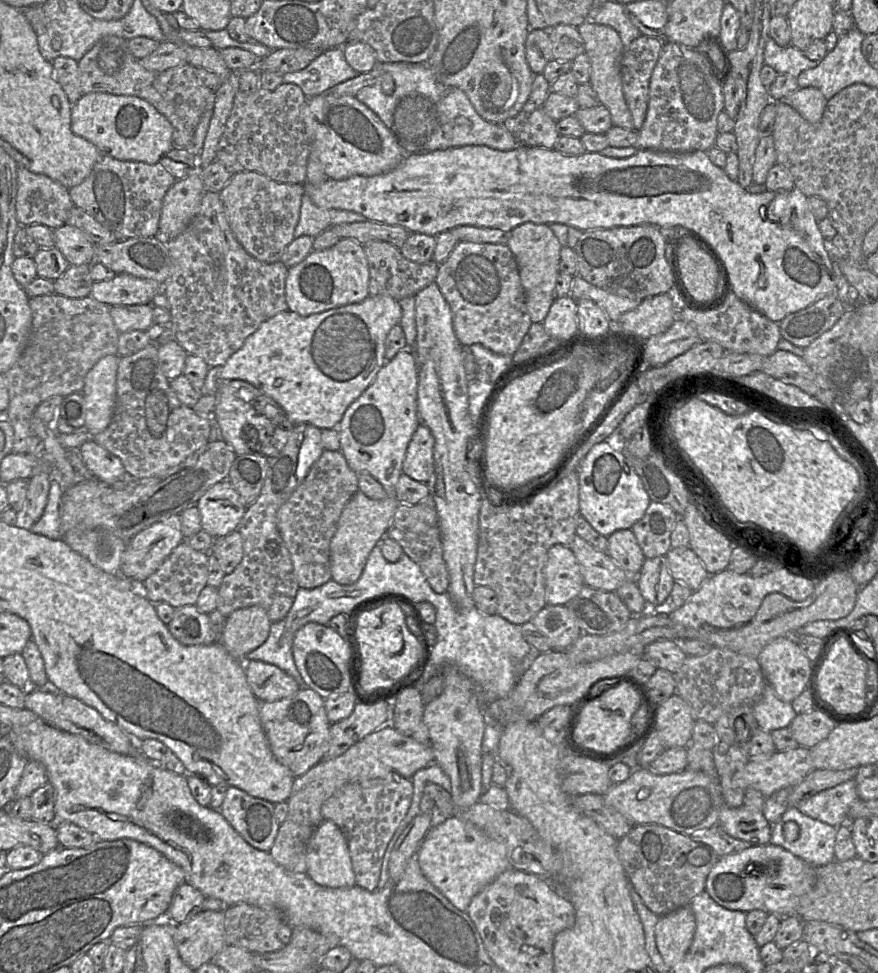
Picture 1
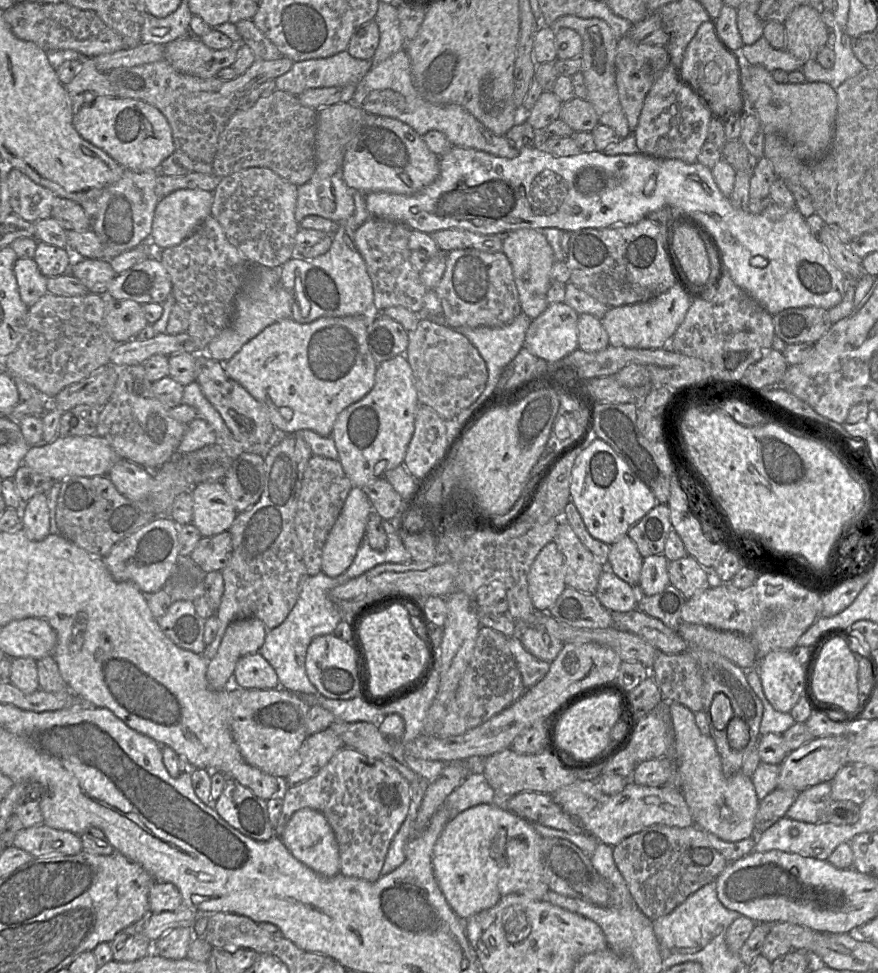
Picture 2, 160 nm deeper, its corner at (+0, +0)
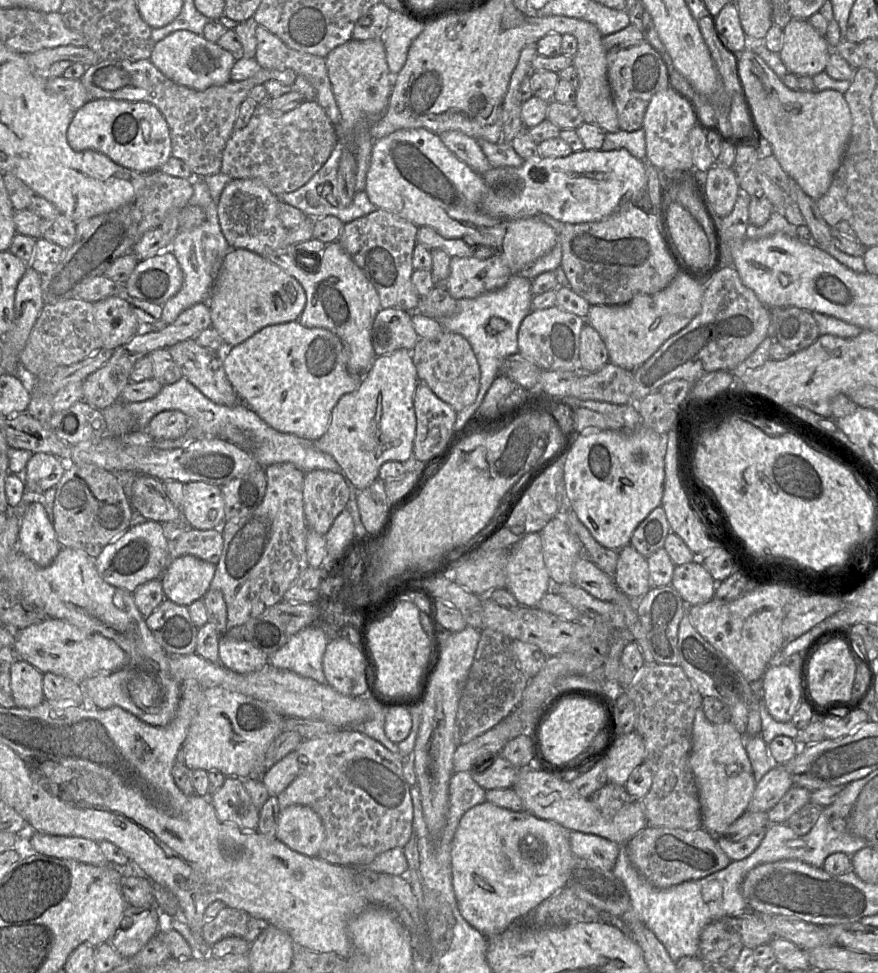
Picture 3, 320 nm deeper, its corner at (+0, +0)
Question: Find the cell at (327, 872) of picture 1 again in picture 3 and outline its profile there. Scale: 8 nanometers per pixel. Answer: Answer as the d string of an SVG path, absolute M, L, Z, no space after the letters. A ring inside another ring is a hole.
M291 805L279 812L276 838L290 849L317 857L325 838L320 816L305 805Z

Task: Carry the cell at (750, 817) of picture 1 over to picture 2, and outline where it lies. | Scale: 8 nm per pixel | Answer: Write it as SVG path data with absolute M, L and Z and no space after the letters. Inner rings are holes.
M670 703L674 729L674 759L680 775L680 790L692 814L694 825L726 842L741 841L755 835L754 821L759 800L752 779L742 771L726 777L721 758L711 736L703 735L695 722L695 713L684 705Z

